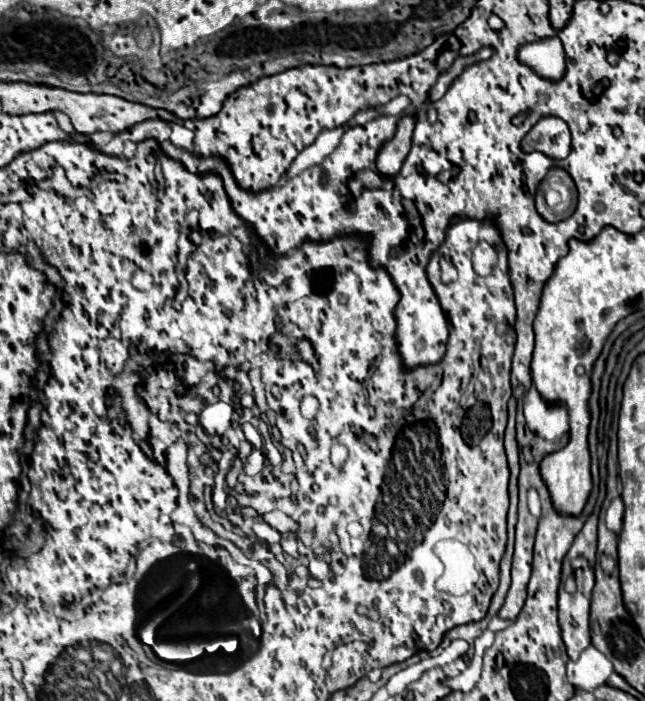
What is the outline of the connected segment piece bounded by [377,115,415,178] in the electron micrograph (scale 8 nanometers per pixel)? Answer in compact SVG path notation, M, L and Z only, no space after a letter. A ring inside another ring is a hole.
M411 115L402 116L397 124L395 138L385 144L377 158L377 170L379 174L391 178L401 170L401 164L405 160L412 145L412 134L414 130L415 119Z

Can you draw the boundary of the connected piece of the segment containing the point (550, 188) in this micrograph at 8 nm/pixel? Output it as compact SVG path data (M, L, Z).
M557 166L547 172L545 180L539 184L537 196L541 194L541 196L545 198L545 202L549 200L549 202L547 202L547 208L553 212L553 218L551 218L551 214L549 214L549 216L545 214L545 218L547 218L549 222L559 222L559 218L561 218L567 210L571 210L571 214L575 212L577 190L575 190L575 184L573 184L571 176L569 176L565 170L557 168Z

